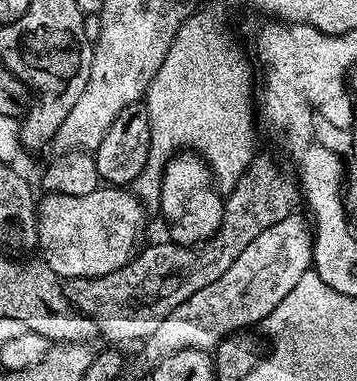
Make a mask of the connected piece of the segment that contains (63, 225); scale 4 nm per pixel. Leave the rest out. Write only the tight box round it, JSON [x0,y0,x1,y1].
[37,185,145,280]

